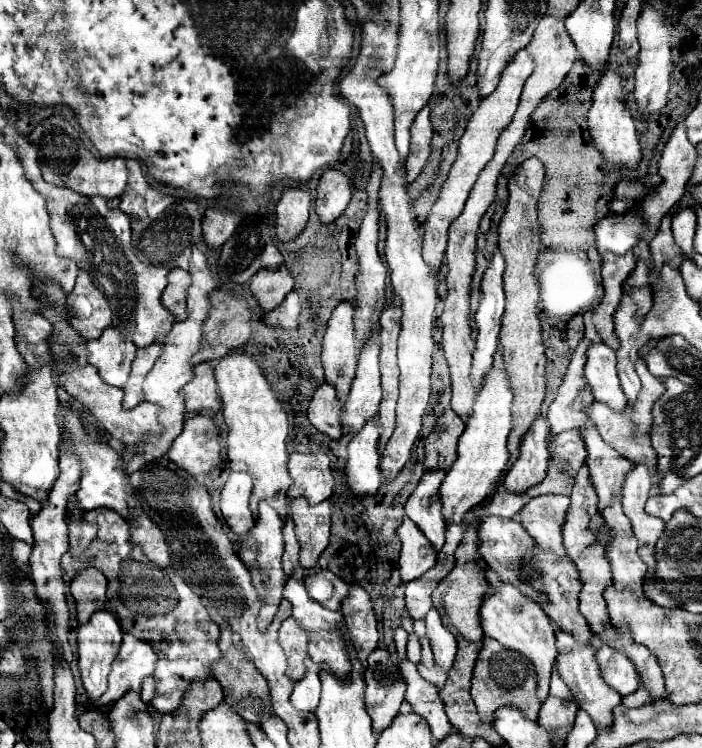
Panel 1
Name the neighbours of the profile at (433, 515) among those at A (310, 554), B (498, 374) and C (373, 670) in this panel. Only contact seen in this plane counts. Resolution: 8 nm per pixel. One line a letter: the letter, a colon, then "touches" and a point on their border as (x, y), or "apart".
A: apart
B: touches (440, 499)
C: apart

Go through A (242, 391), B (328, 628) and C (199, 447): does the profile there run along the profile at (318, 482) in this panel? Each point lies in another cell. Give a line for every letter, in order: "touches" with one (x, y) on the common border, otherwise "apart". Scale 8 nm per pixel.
A: touches (290, 477)
B: apart
C: apart

